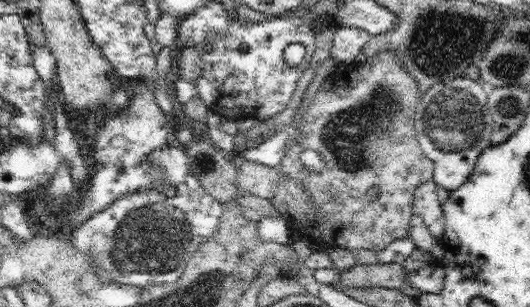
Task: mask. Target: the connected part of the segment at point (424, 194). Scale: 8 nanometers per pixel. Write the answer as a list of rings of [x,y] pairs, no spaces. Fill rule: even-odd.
[[[433,179],[419,185],[413,193],[413,214],[419,214],[432,236],[439,240],[445,233],[445,216]]]

